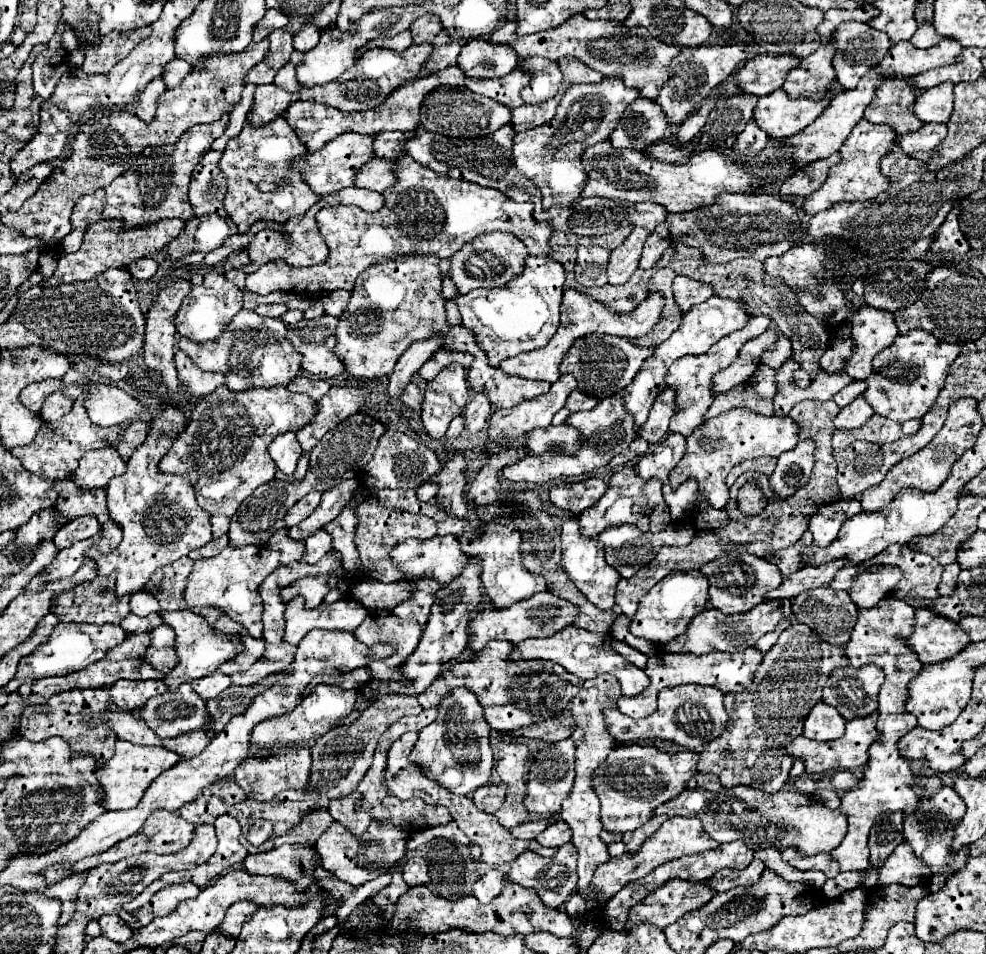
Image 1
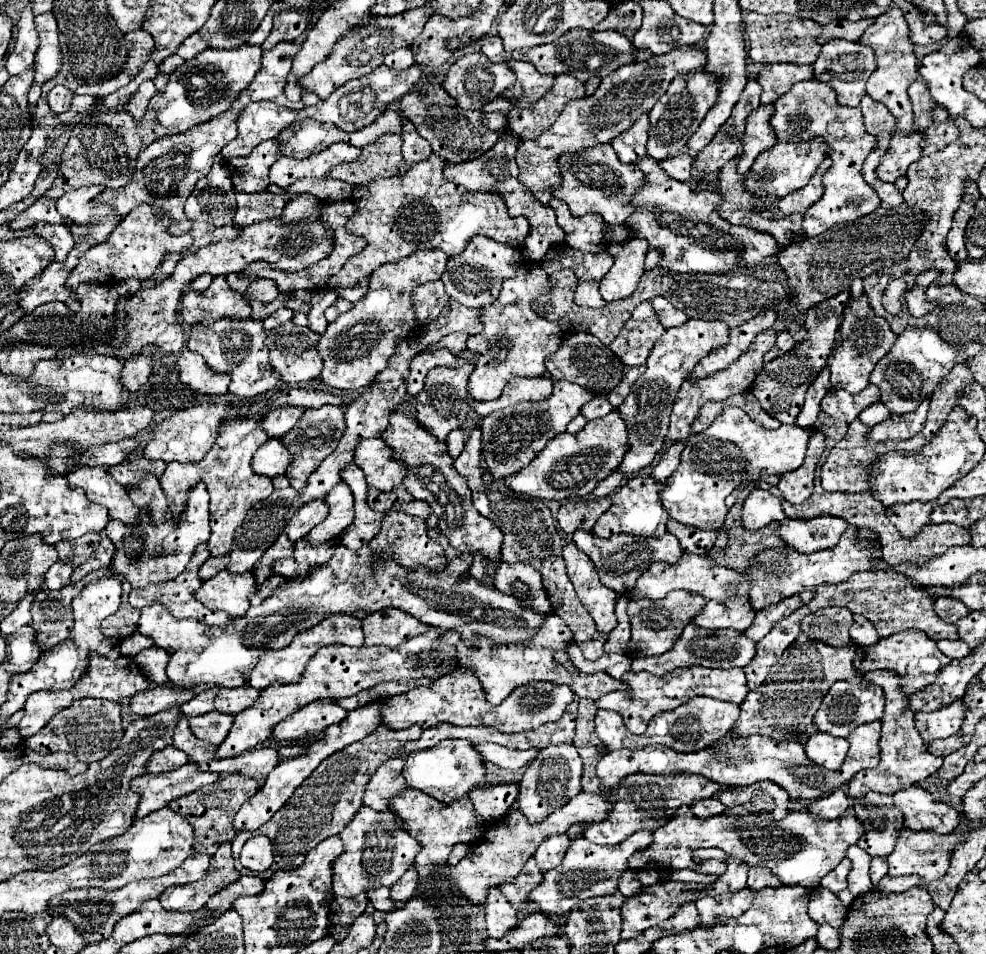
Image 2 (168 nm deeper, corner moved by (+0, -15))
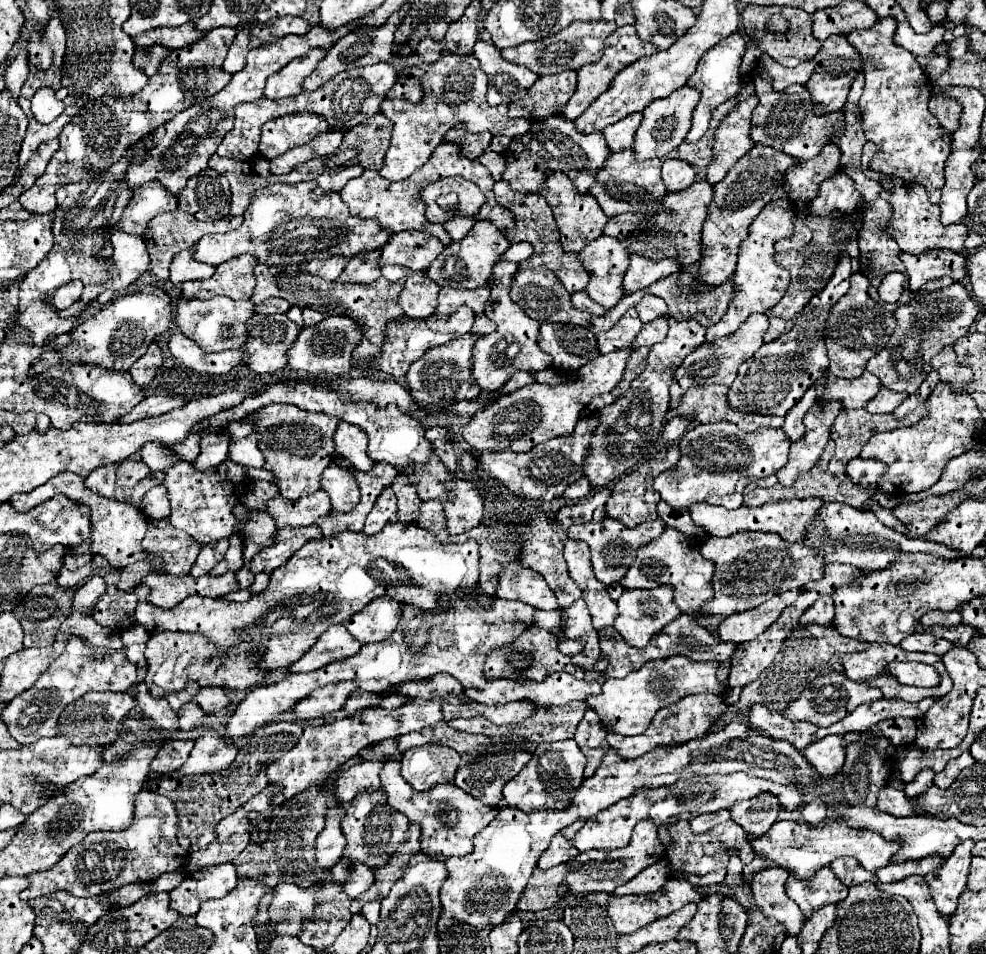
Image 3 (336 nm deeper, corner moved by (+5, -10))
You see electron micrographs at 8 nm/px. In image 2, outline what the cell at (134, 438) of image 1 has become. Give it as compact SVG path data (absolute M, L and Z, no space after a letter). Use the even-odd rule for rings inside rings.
M132 456L124 460L122 464L108 468L108 472L120 486L130 490L134 488L134 484L138 484L138 480L144 480L146 474L156 474L160 478L164 468L166 468L166 462L162 460L148 460L144 456Z

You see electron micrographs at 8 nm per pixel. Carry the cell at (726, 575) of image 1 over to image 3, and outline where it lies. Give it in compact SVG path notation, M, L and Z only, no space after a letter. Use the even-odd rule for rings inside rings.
M665 527L661 539L655 539L653 543L641 547L637 559L633 561L633 567L629 567L625 579L621 579L621 585L625 589L655 589L659 587L659 583L673 585L675 603L681 609L681 613L699 619L703 617L701 607L713 599L711 579L713 579L713 563L709 563L701 555L701 543L697 539L685 537L673 527Z

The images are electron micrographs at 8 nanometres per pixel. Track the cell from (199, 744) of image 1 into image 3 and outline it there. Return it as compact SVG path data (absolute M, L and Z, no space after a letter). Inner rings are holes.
M141 681L137 685L137 699L139 699L139 707L141 711L153 719L163 731L175 735L179 733L179 719L177 719L177 711L173 711L167 703L167 699L151 699L145 683Z

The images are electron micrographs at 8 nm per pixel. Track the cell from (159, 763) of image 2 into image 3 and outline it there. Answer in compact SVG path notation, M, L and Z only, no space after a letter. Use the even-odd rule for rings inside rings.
M169 739L163 749L159 751L159 755L153 759L151 769L155 773L171 773L175 769L179 769L189 753L193 749L193 741L179 741L179 739Z

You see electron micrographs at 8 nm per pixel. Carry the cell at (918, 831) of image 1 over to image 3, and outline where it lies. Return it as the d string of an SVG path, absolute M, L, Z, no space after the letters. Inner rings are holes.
M883 787L879 793L879 809L897 817L915 817L917 815L917 803L905 795L905 791L895 787Z

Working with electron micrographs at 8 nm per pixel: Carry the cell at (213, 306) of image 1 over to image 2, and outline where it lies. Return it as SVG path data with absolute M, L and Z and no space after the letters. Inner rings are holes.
M226 276L214 278L212 286L204 292L188 290L182 298L182 318L188 326L212 324L218 318L248 318L250 302L228 286Z

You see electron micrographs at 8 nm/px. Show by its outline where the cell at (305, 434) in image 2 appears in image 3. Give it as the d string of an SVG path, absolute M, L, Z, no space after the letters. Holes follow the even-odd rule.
M269 405L253 415L253 419L261 419L259 447L265 455L265 469L275 473L275 485L279 485L281 495L287 499L299 499L303 495L311 495L321 489L321 473L333 461L335 447L333 435L341 419L327 413L309 413L295 405Z

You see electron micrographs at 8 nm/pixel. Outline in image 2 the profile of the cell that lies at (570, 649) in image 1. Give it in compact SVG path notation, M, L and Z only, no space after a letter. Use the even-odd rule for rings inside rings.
M550 612L546 616L546 624L542 624L542 632L534 636L534 640L522 640L522 644L490 644L490 640L478 640L478 644L466 644L464 640L446 646L446 644L436 644L438 632L432 628L424 634L414 636L400 648L386 648L386 646L342 646L342 644L332 644L332 646L322 646L318 648L316 656L310 660L306 666L304 676L296 684L272 684L260 692L260 698L246 710L234 716L232 730L228 732L226 740L218 748L218 756L228 758L228 756L240 756L242 752L254 750L258 744L264 744L274 726L282 722L286 716L292 712L300 710L302 706L310 704L312 700L320 698L344 698L344 696L354 696L362 690L368 690L380 682L400 682L408 684L410 680L420 680L420 678L432 678L438 680L440 676L446 676L454 672L454 668L468 668L476 674L480 680L486 700L492 706L502 704L514 688L530 684L530 682L552 682L552 684L566 684L572 688L572 692L578 698L600 698L608 692L614 690L626 690L628 686L622 684L620 680L614 680L612 676L598 672L598 674L570 674L564 670L564 666L556 664L554 652L556 650L566 650L566 638L572 636L570 628L564 624L564 620Z

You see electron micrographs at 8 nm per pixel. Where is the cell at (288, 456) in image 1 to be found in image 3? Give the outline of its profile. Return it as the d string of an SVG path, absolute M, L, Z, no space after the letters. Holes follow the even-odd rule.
M249 435L249 439L241 439L241 443L229 443L229 459L243 467L265 467L265 457L257 447L257 435Z

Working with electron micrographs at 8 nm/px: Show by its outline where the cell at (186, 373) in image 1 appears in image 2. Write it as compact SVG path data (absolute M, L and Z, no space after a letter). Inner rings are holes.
M184 348L178 358L178 364L180 364L180 380L188 384L192 390L202 392L202 394L226 394L228 392L230 376L214 372L200 354Z

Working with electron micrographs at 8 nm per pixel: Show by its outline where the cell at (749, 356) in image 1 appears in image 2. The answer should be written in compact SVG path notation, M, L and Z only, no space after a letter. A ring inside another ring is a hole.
M768 328L766 332L760 332L756 338L754 338L754 344L750 344L750 348L746 350L746 354L742 354L734 364L730 364L730 368L724 368L722 372L714 372L714 376L704 376L704 380L686 380L678 394L676 394L676 400L674 400L674 408L672 408L672 416L670 416L670 432L668 432L668 440L670 442L680 442L680 440L686 440L690 430L692 430L692 420L696 418L696 414L700 412L700 408L708 402L708 400L714 400L714 402L722 402L738 392L746 392L750 390L752 382L754 382L754 376L758 374L758 370L762 370L764 366L764 360L762 356L770 350L770 346L774 346L776 342L776 330L774 328Z

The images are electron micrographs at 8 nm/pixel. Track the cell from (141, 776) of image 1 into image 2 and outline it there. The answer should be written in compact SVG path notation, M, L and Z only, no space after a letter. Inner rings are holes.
M184 764L172 772L148 774L132 780L132 790L142 794L138 802L136 818L144 818L150 812L164 808L168 802L194 792L206 784L212 784L220 778L216 772L202 772L198 764Z

